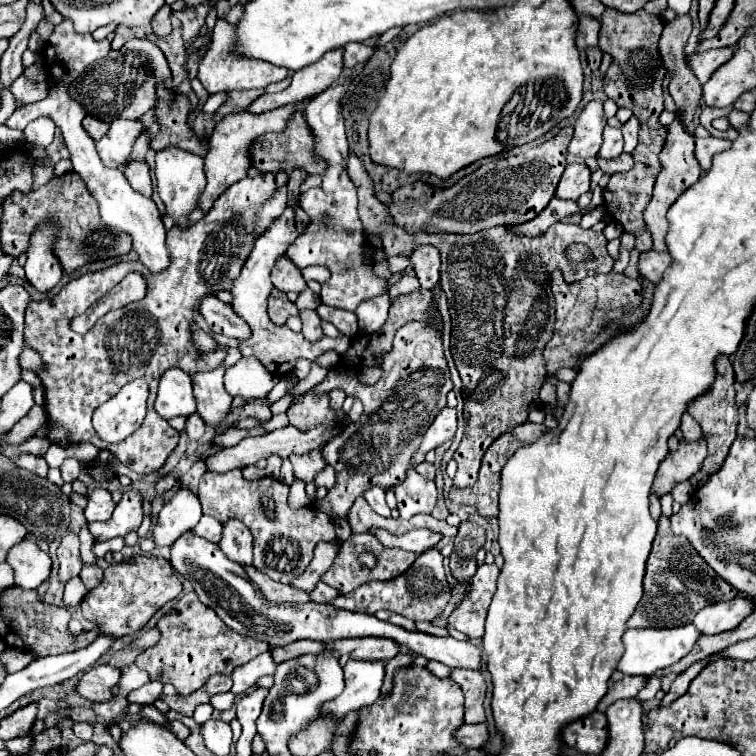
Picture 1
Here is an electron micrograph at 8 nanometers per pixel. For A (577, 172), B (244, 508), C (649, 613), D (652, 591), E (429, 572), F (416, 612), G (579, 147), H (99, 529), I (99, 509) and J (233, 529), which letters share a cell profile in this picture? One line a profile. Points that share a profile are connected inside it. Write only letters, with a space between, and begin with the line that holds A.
A
B
C D
E F
G
H
I
J

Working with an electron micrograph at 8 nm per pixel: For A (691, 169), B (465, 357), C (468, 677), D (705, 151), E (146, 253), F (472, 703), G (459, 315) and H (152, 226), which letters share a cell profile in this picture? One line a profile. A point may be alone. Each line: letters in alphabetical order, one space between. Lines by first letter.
A
B G
C F
D
E H

